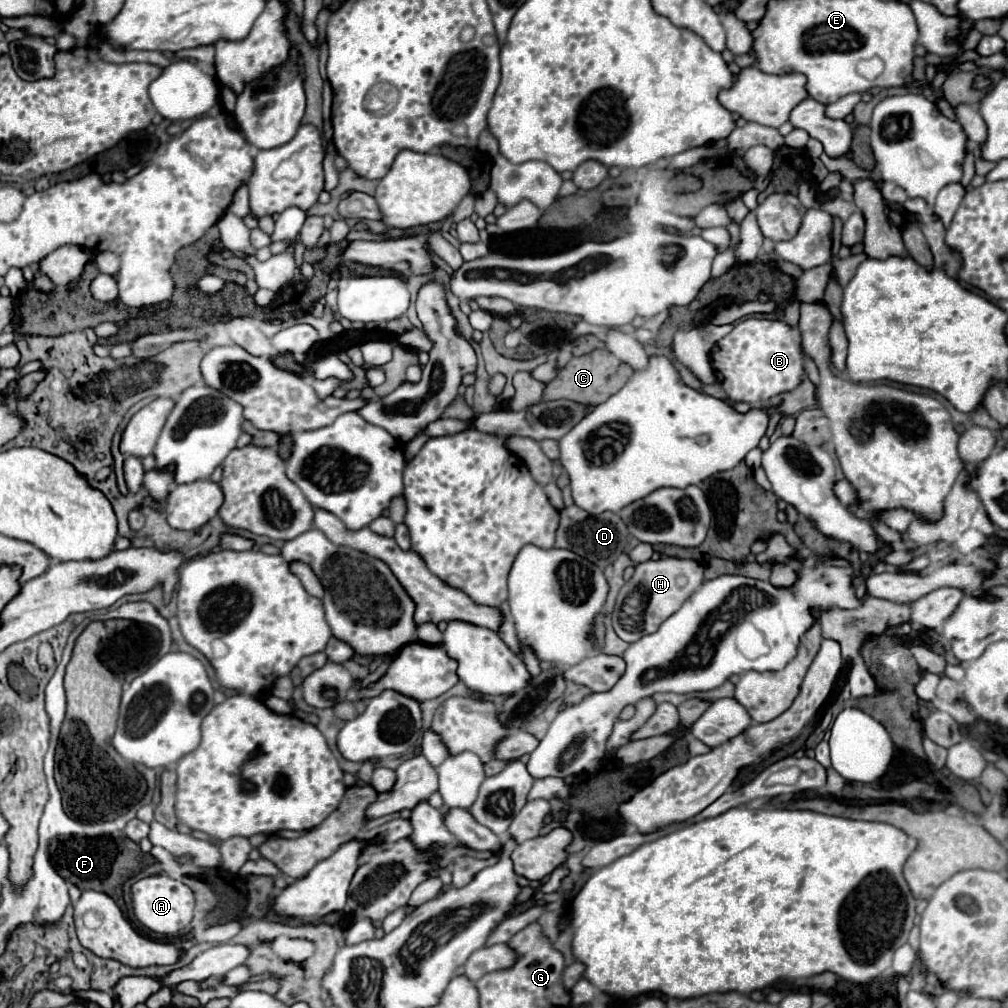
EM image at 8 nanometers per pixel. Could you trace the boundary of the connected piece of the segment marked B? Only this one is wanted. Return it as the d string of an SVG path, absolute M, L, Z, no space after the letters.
M747 317L733 325L733 331L725 335L711 349L711 365L717 381L733 401L759 405L775 395L793 391L805 377L801 331L785 321L769 321Z

